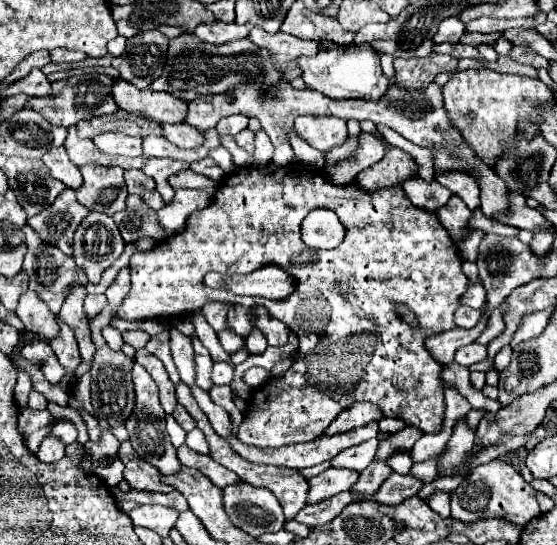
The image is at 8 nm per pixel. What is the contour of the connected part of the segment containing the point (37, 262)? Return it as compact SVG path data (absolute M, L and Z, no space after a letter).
M24 226L24 234L26 234L26 244L28 244L28 254L24 258L24 270L30 276L30 290L34 290L46 304L48 308L58 314L62 308L62 302L66 300L66 294L70 288L74 286L86 286L86 276L82 274L82 270L78 270L78 266L74 266L72 258L66 258L66 254L62 254L56 246L46 246L44 242L38 242L38 236Z

